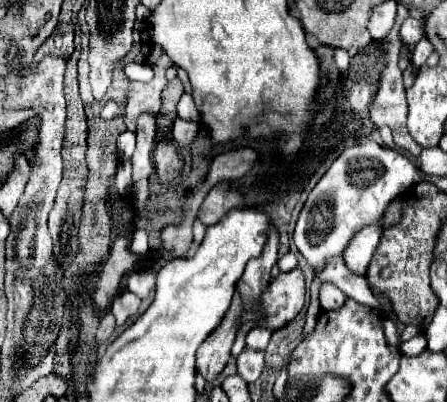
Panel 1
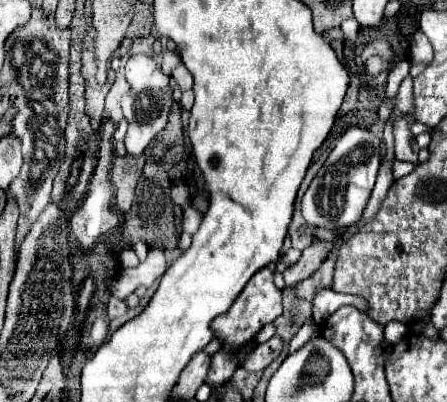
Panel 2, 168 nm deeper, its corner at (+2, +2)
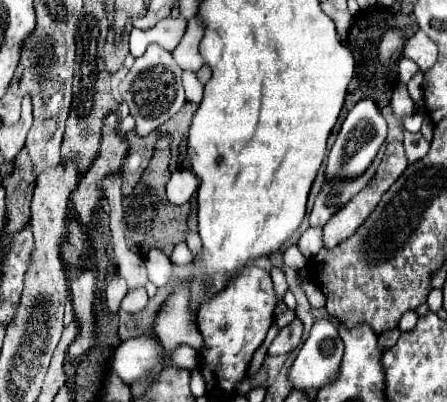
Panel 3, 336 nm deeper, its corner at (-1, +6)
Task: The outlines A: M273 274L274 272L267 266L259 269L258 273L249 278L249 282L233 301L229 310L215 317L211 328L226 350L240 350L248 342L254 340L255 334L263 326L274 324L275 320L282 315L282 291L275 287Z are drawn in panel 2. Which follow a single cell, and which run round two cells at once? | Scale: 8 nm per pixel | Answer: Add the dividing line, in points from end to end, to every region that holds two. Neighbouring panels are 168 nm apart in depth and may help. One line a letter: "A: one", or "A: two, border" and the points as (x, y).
A: one

